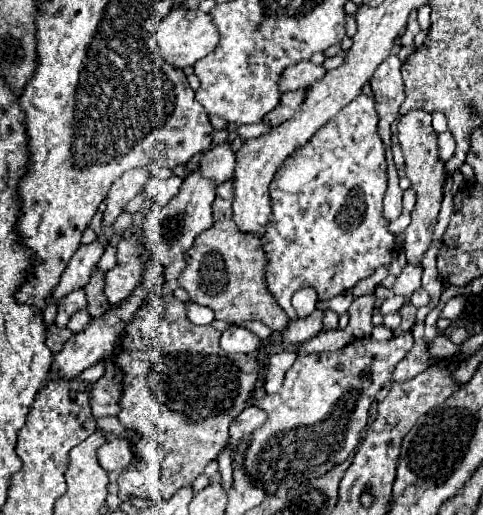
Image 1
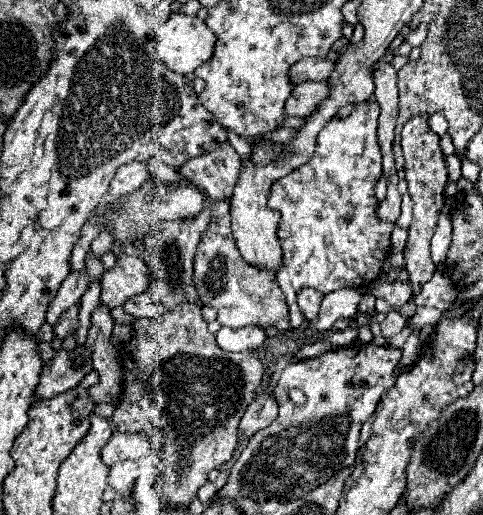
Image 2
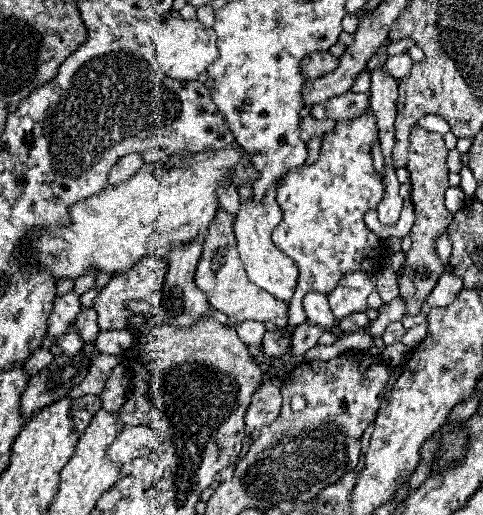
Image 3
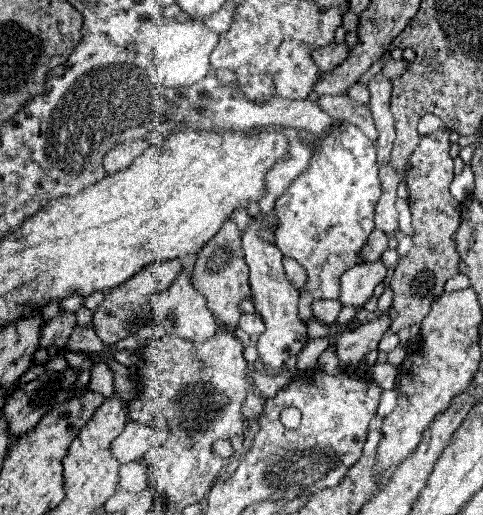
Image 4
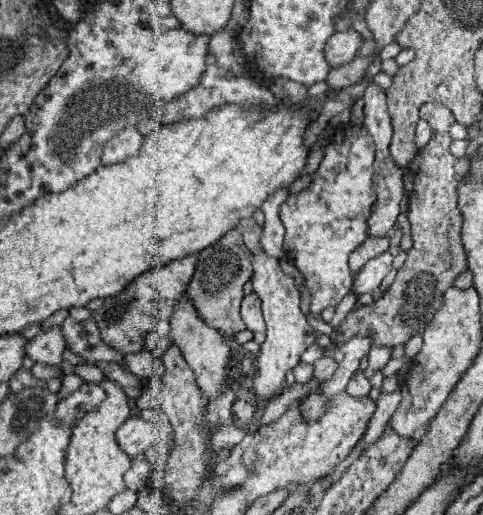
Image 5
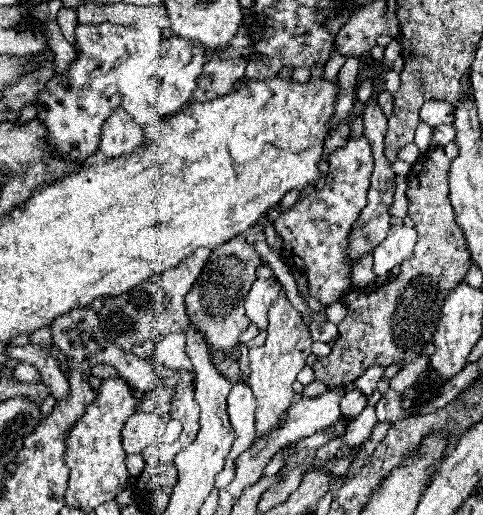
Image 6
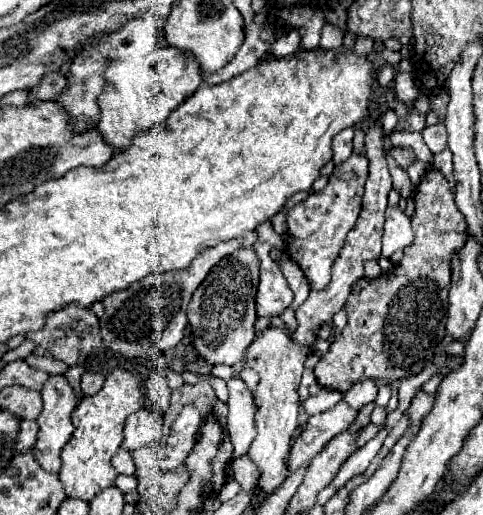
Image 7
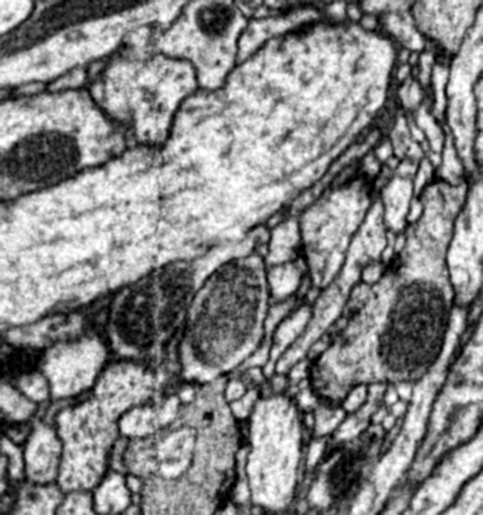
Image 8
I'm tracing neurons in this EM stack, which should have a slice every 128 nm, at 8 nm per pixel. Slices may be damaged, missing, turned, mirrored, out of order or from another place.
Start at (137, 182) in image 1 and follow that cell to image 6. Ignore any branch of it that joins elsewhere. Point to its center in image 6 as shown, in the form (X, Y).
(120, 135)

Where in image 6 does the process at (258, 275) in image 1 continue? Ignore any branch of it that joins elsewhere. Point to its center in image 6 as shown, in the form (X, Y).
(216, 307)

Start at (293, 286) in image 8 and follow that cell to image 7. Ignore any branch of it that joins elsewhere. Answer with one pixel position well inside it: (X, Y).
(274, 296)

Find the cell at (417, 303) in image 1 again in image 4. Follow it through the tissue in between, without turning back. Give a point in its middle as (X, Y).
(458, 283)

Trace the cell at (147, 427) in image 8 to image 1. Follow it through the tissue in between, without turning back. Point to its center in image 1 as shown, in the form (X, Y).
(114, 454)

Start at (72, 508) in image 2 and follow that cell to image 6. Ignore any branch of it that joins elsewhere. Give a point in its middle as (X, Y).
(98, 465)

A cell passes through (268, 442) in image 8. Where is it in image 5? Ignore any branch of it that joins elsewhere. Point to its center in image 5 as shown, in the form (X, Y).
(288, 335)

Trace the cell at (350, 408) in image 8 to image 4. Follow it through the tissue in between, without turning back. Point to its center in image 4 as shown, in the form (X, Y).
(391, 341)

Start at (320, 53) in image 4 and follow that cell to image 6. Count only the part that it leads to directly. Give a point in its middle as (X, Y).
(357, 37)

